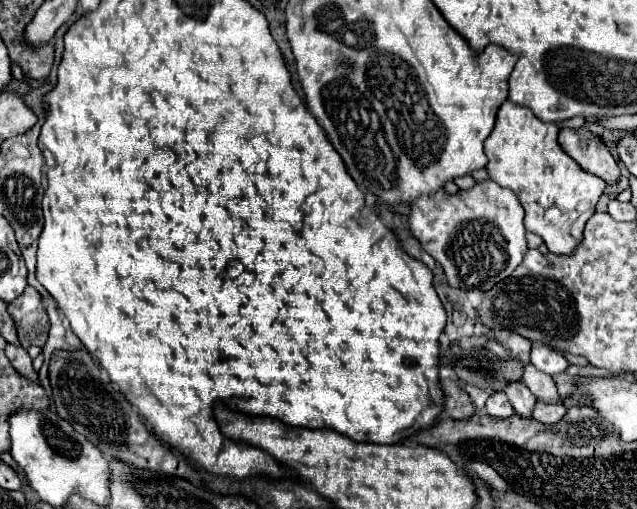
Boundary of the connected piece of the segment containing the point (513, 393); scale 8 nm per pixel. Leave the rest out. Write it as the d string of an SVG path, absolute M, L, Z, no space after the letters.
M524 382L508 384L508 388L504 388L504 394L508 396L508 400L514 406L518 416L532 418L532 410L536 406L536 396L528 390L528 386Z

